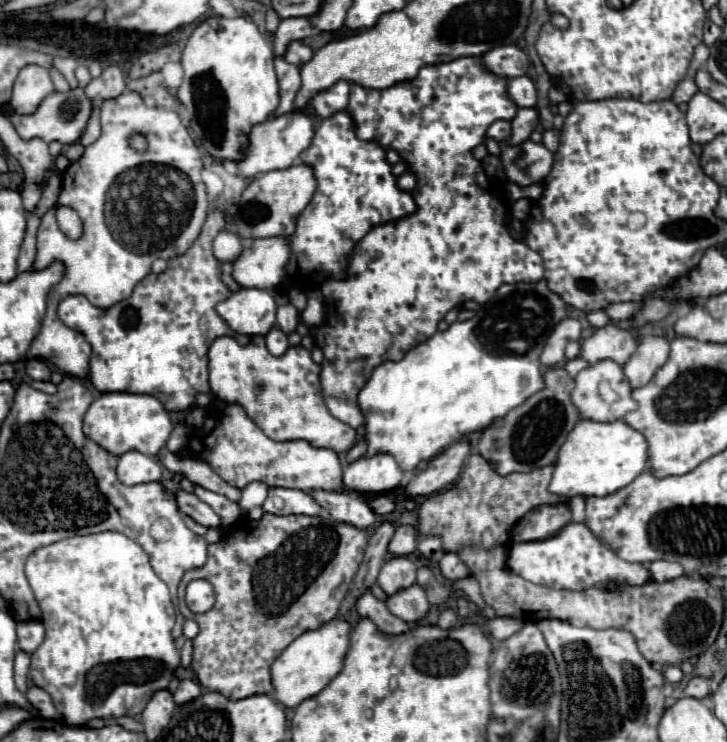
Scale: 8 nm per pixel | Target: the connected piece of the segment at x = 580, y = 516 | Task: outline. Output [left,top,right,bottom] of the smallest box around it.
[569,497,585,523]

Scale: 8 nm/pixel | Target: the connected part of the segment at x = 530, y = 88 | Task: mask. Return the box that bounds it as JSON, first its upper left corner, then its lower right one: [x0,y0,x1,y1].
[509,75,537,107]

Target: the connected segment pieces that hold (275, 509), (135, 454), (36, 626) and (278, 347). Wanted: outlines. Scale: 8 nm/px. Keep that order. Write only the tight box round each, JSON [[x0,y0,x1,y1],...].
[[263,487,322,516],[117,451,161,485],[17,621,45,653],[265,327,289,355]]

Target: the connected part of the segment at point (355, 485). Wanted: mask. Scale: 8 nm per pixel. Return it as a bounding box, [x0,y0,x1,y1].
[343,453,405,495]

